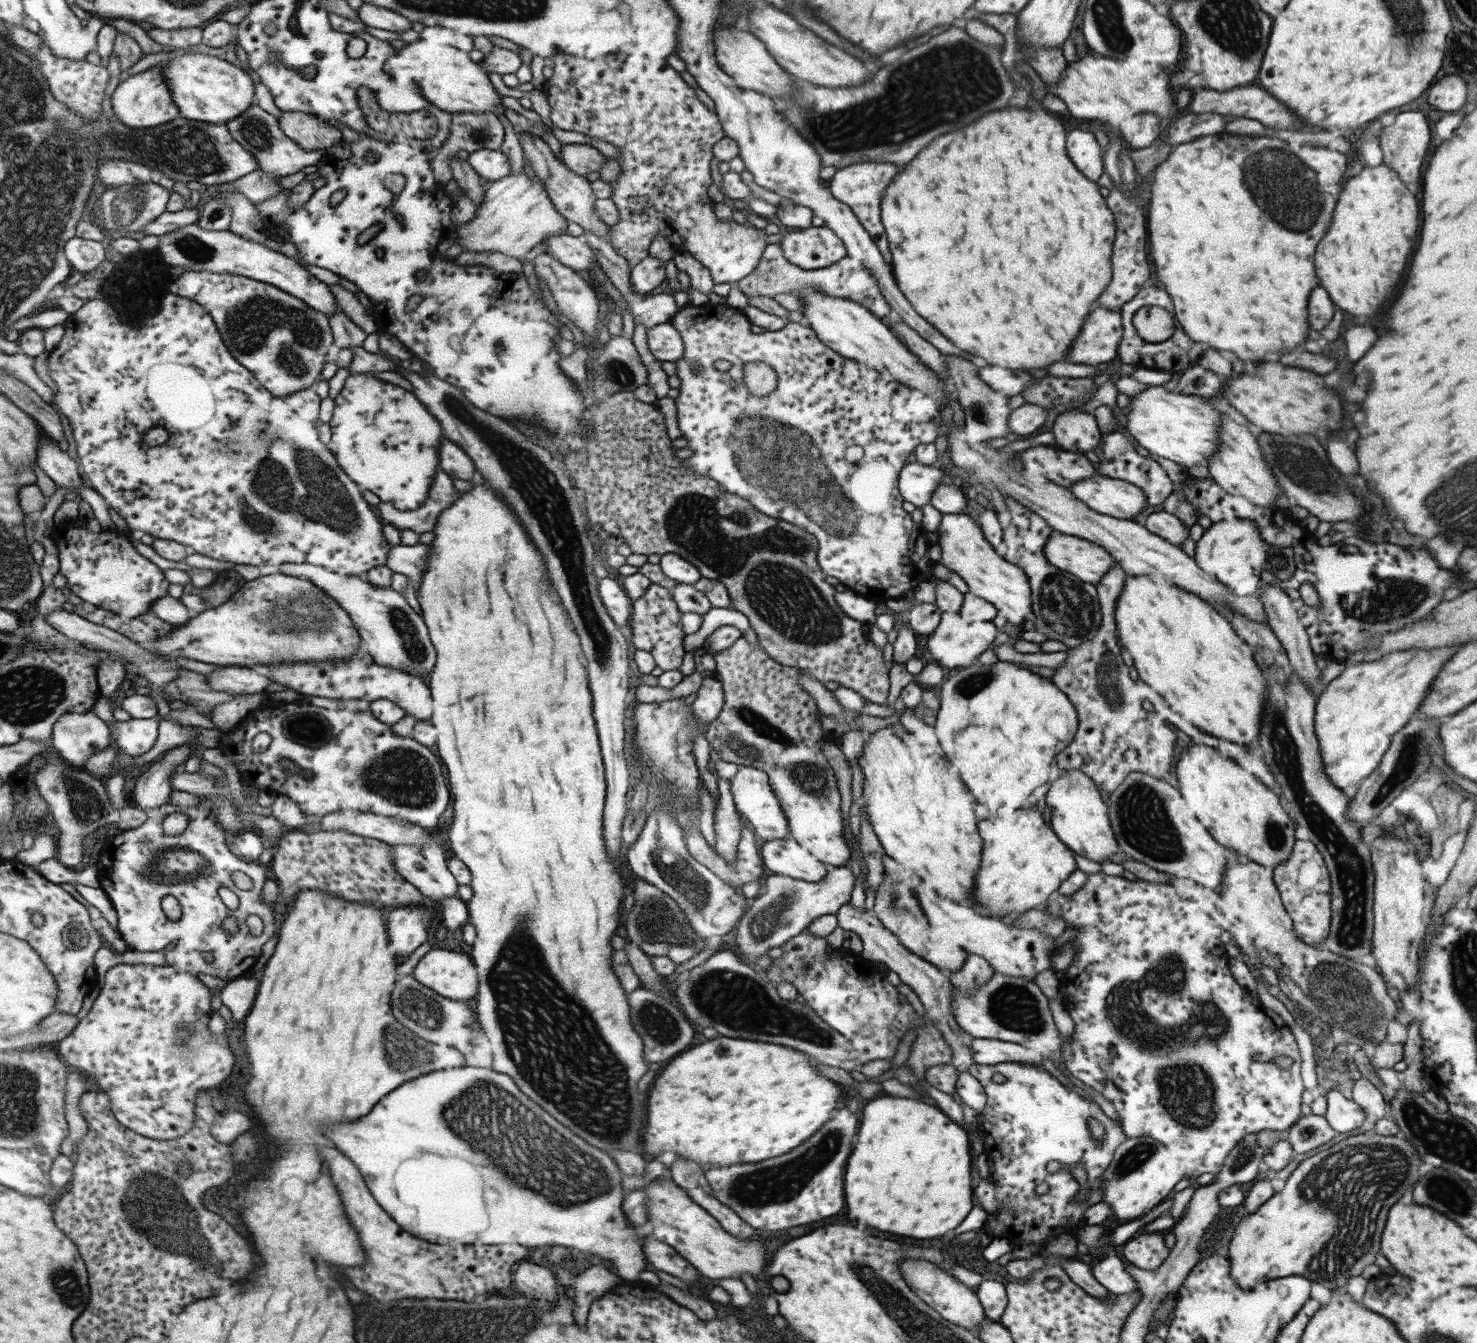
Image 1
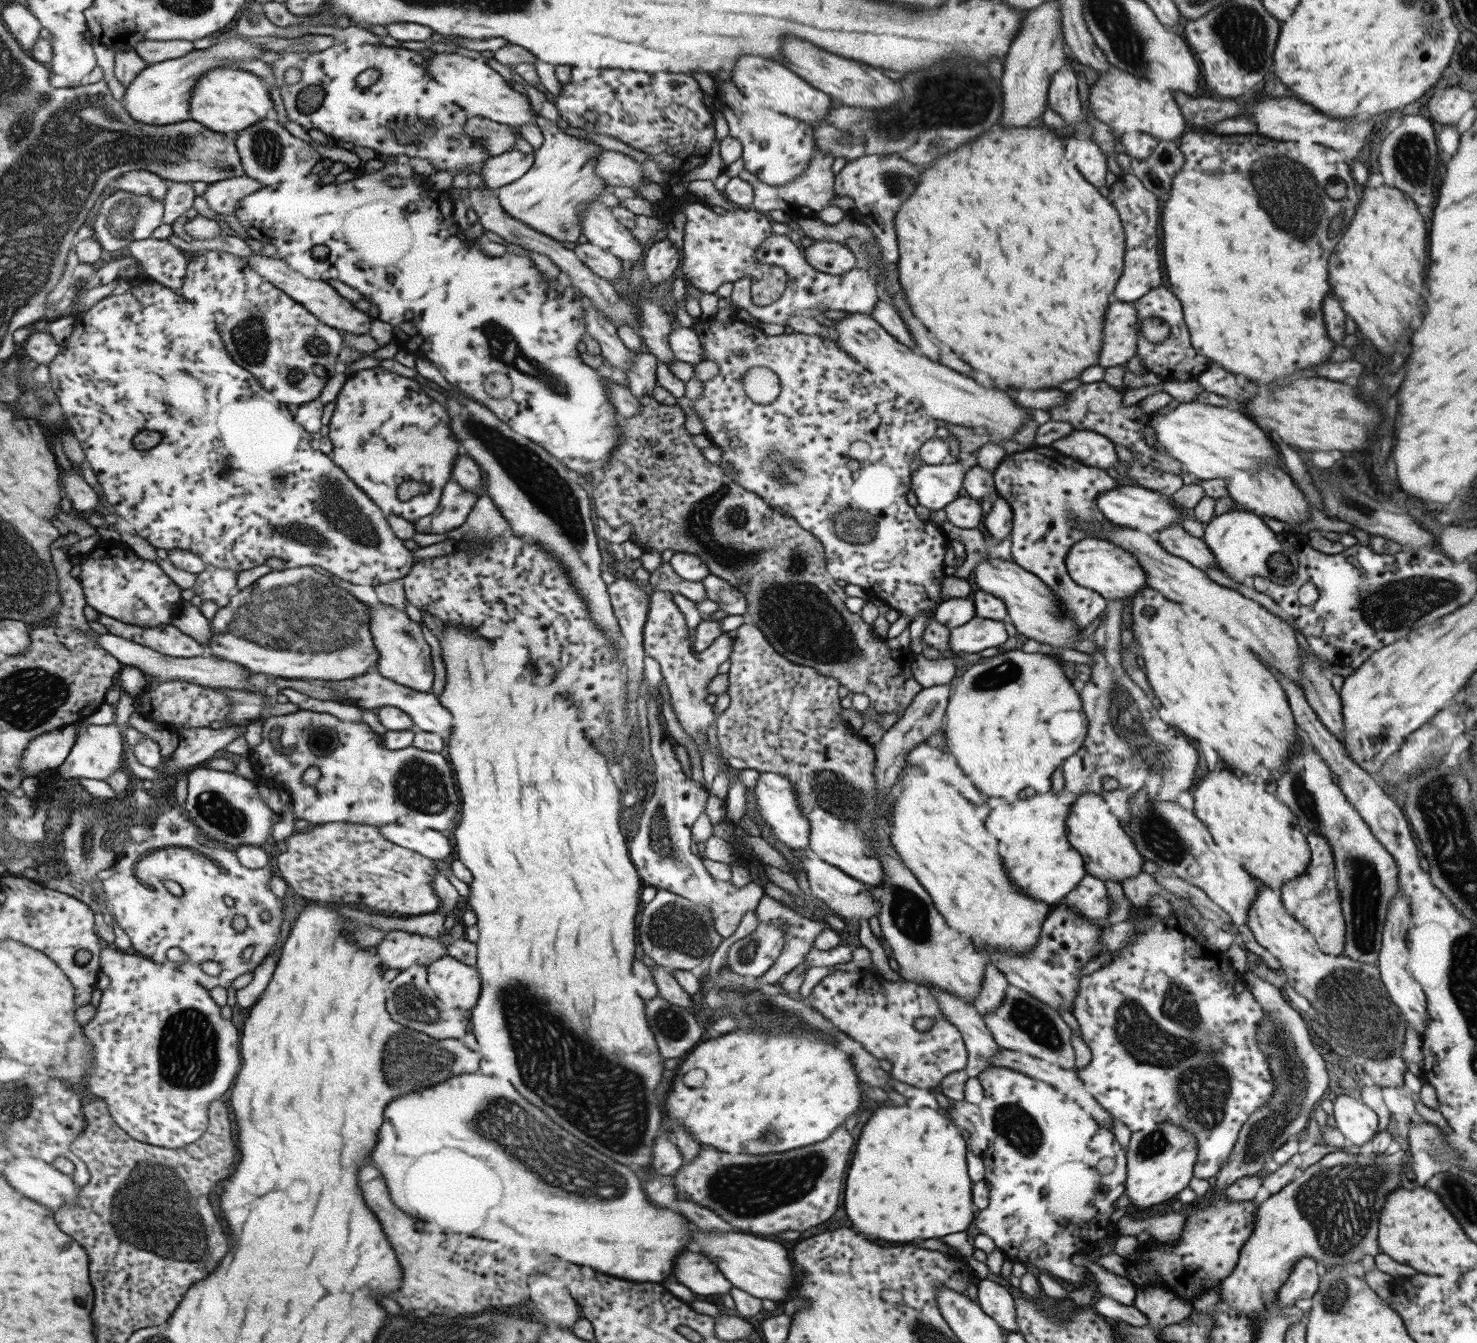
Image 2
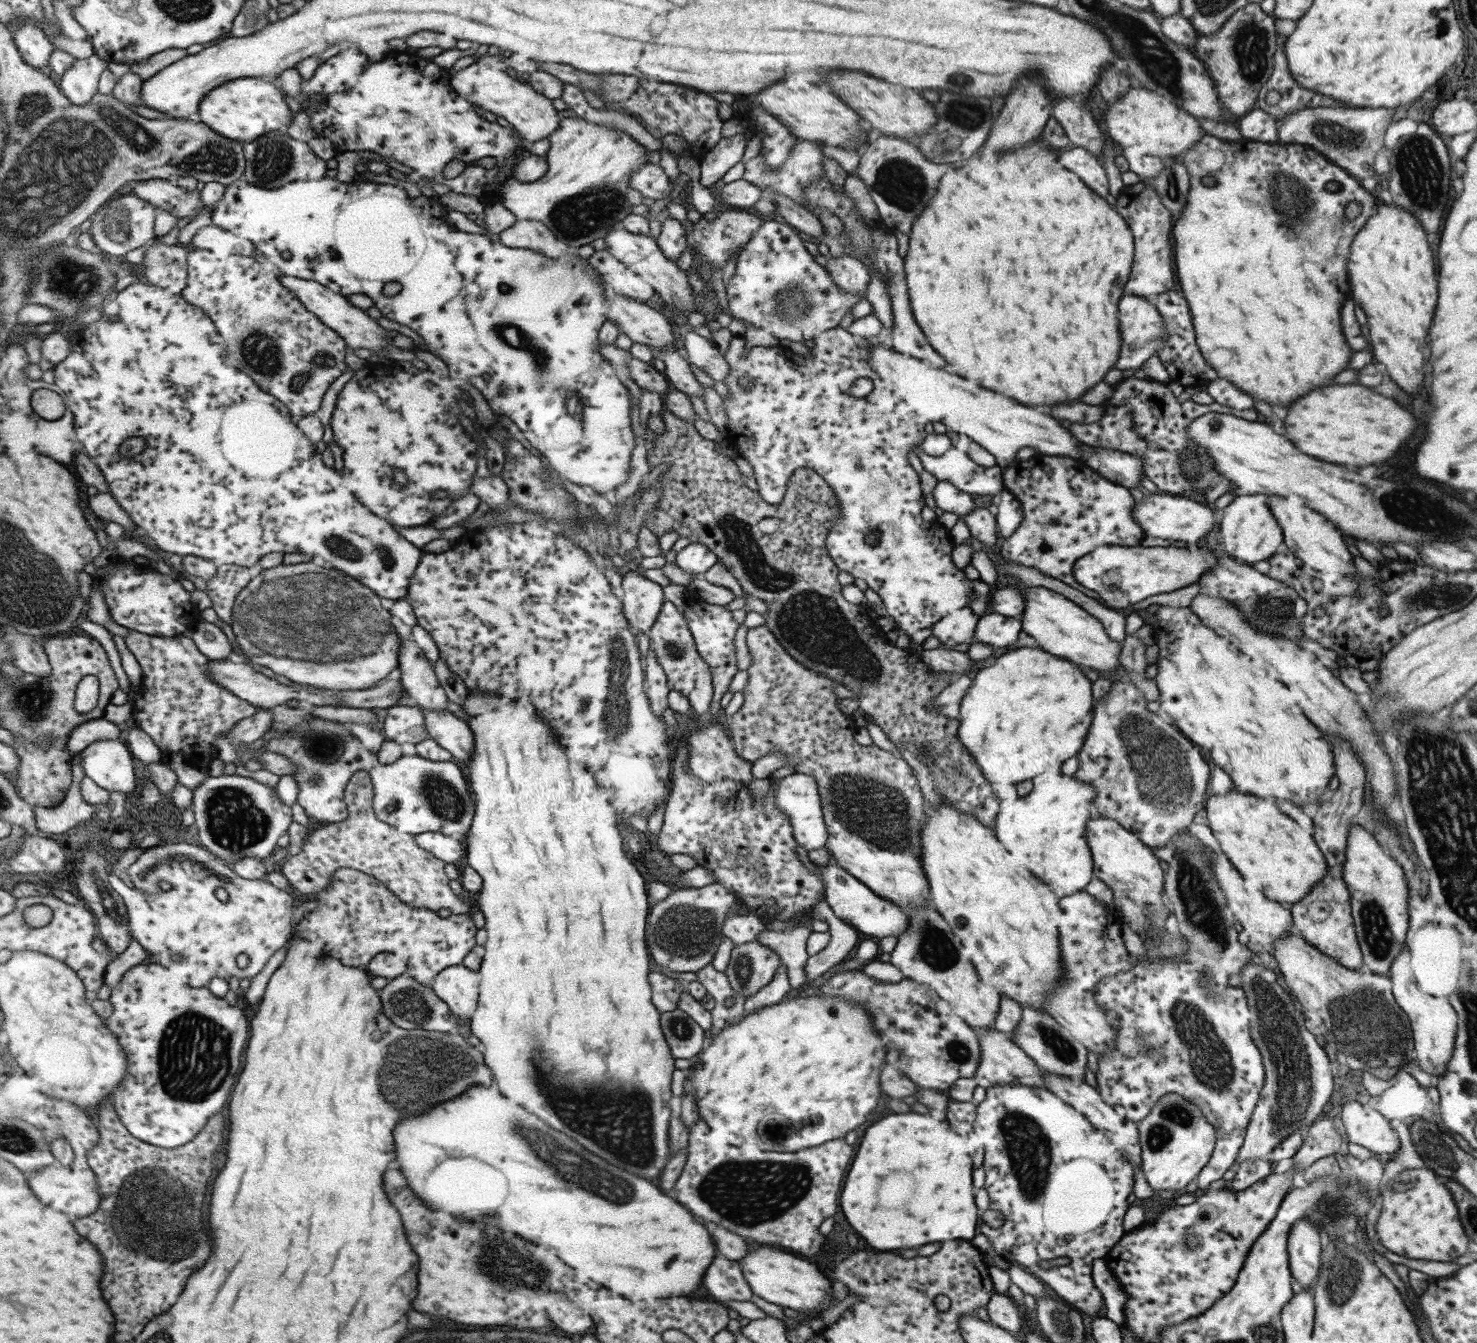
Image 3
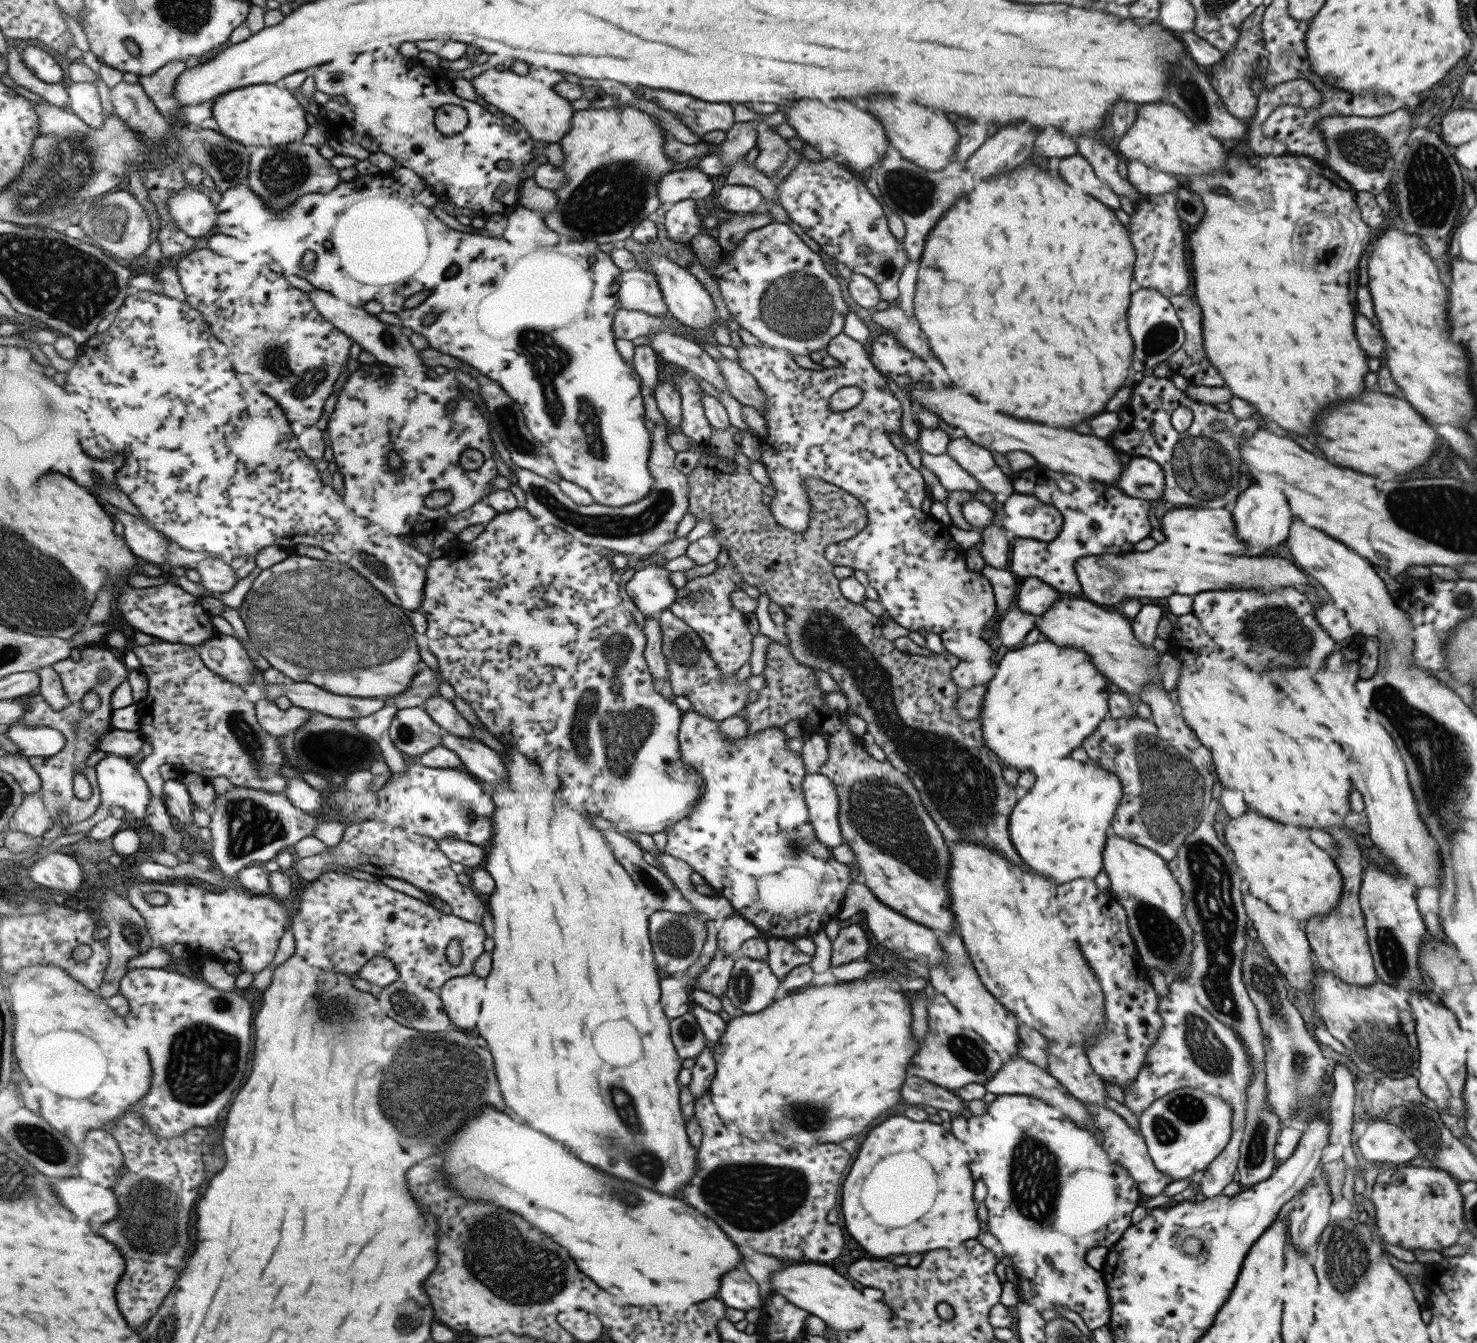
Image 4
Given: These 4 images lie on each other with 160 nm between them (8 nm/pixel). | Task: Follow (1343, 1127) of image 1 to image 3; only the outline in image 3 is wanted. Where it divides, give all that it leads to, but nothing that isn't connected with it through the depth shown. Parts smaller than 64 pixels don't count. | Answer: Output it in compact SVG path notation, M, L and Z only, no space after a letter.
M1349 1100L1341 1106L1341 1122L1348 1142L1359 1144L1373 1154L1393 1157L1399 1150L1397 1135L1389 1122L1367 1105Z

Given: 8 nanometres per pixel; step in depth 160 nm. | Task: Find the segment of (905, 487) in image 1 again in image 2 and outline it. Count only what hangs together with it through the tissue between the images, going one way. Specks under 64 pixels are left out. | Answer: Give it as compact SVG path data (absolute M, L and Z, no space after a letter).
M976 451L965 460L945 461L936 465L921 465L910 474L910 490L917 504L931 510L941 510L959 494L962 478L970 466L976 465Z

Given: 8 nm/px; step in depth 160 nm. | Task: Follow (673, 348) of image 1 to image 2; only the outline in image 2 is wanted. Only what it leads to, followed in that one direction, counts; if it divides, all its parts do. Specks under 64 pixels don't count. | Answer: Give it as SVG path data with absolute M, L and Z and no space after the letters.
M678 327L670 330L667 335L667 344L675 361L694 366L705 360L702 356L702 348L697 340L697 335L690 328Z

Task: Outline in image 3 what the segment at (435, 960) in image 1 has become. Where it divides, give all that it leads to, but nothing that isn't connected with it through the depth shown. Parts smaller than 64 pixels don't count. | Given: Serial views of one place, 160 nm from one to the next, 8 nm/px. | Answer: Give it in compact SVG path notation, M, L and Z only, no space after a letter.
M458 964L441 971L432 987L454 1013L471 1020L479 1007L481 981L479 971Z

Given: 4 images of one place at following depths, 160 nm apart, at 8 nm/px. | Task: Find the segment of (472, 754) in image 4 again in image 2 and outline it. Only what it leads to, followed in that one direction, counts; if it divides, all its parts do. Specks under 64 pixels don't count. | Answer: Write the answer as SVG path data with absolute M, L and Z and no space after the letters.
M373 667L365 674L353 677L352 679L329 680L329 682L324 681L324 684L336 690L337 693L340 693L342 699L345 699L345 702L351 702L351 704L361 711L361 721L355 722L356 724L369 724L373 728L373 732L376 729L384 731L379 716L375 715L376 712L370 713L368 711L371 709L375 711L377 708L382 708L383 706L393 706L407 712L418 730L439 733L444 738L446 744L448 744L452 733L453 715L452 712L449 712L449 709L441 705L440 697L431 694L431 692L419 692L420 690L399 684L383 676L378 671L378 667Z

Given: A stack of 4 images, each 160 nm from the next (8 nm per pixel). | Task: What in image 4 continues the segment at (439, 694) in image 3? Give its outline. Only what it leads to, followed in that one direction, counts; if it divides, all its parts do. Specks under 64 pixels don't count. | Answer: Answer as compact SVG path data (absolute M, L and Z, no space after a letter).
M435 696L429 698L423 705L423 708L433 717L433 720L440 724L447 732L456 734L460 737L473 738L473 730L471 724L461 716L461 712L457 712L457 708L453 702L449 702L443 696Z

